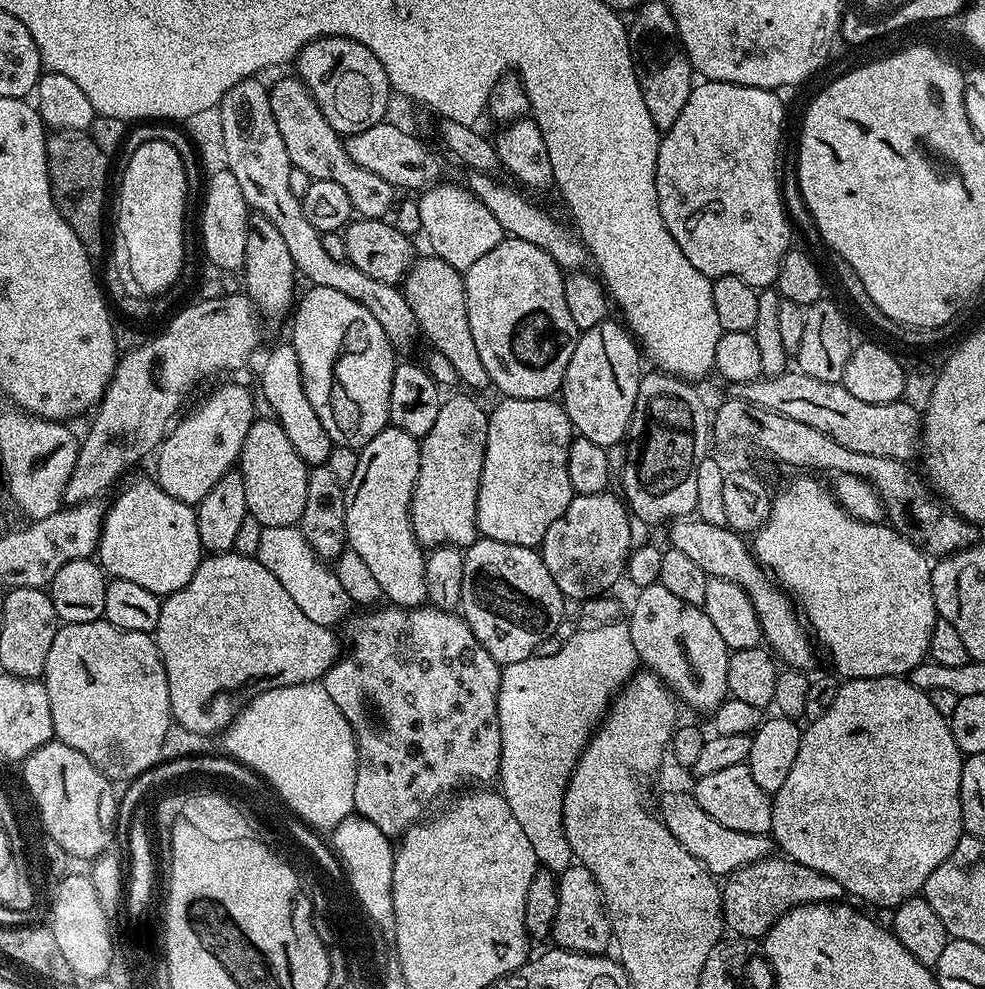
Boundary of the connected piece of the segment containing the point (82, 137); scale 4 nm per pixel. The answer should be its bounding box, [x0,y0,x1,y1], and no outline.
[48,131,110,258]

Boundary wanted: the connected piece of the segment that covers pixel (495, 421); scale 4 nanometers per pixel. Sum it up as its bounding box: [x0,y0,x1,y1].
[476,399,574,548]

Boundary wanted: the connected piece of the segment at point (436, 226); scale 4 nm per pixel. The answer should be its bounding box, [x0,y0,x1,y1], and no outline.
[419,182,506,270]

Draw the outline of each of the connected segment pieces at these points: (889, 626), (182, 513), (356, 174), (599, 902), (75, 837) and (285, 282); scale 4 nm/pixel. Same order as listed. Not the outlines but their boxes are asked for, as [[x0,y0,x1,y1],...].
[[750,474,937,680],[98,479,201,598],[268,78,398,220],[551,862,613,956],[22,738,116,862],[244,214,298,320]]

